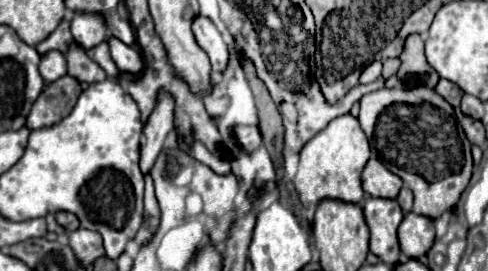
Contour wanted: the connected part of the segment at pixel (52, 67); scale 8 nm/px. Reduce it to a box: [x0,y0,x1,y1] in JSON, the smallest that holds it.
[40,51,66,81]

